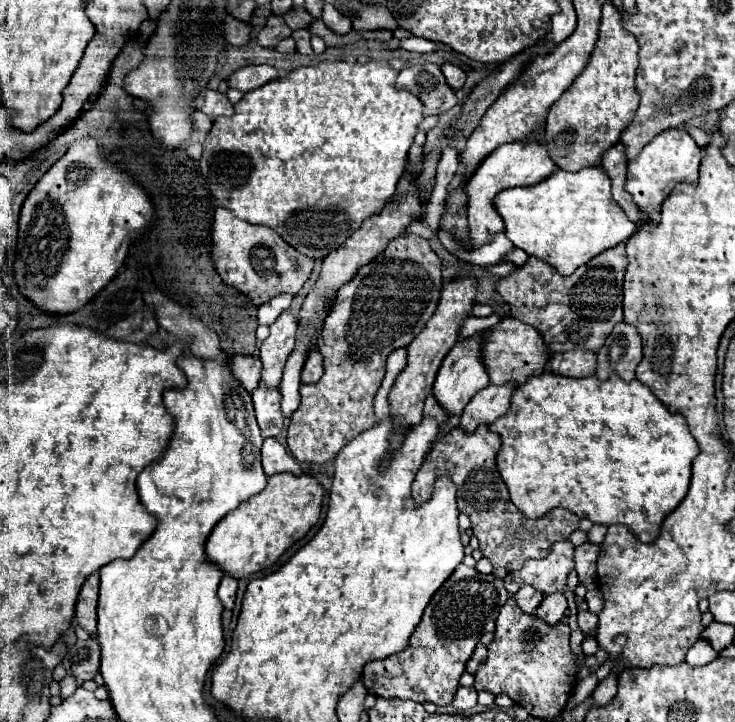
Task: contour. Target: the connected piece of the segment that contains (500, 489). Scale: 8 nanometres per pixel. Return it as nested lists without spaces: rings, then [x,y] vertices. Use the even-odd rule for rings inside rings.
[[[480,424],[474,432],[466,432],[460,426],[452,428],[432,446],[428,458],[424,458],[412,482],[412,498],[416,504],[422,504],[430,498],[436,478],[450,474],[458,486],[458,510],[472,520],[472,530],[480,540],[482,554],[492,560],[494,568],[504,566],[518,570],[526,558],[544,558],[554,542],[566,540],[578,528],[578,516],[564,508],[554,508],[540,518],[526,518],[508,498],[508,488],[498,474],[496,452],[500,444],[500,436],[492,434],[486,424]]]

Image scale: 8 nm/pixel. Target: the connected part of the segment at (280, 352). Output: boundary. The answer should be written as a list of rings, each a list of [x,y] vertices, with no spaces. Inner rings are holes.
[[[282,312],[270,326],[270,336],[260,346],[260,360],[264,366],[262,384],[278,386],[282,380],[284,364],[294,348],[298,318],[292,312]]]

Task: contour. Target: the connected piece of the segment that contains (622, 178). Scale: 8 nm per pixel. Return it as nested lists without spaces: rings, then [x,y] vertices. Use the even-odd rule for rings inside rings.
[[[618,142],[612,148],[608,148],[602,156],[602,168],[612,180],[612,196],[614,200],[624,208],[624,212],[638,224],[640,222],[640,208],[634,204],[632,196],[624,190],[626,182],[626,156],[624,156],[624,144]]]

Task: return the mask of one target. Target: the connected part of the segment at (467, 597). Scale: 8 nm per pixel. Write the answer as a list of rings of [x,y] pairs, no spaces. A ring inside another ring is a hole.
[[[476,574],[474,578],[466,580],[450,576],[426,606],[406,650],[364,666],[364,686],[370,694],[382,698],[434,702],[436,706],[450,704],[456,694],[458,680],[466,670],[468,658],[472,656],[482,634],[494,630],[496,616],[504,606],[506,596],[504,580],[496,578],[494,574]]]

